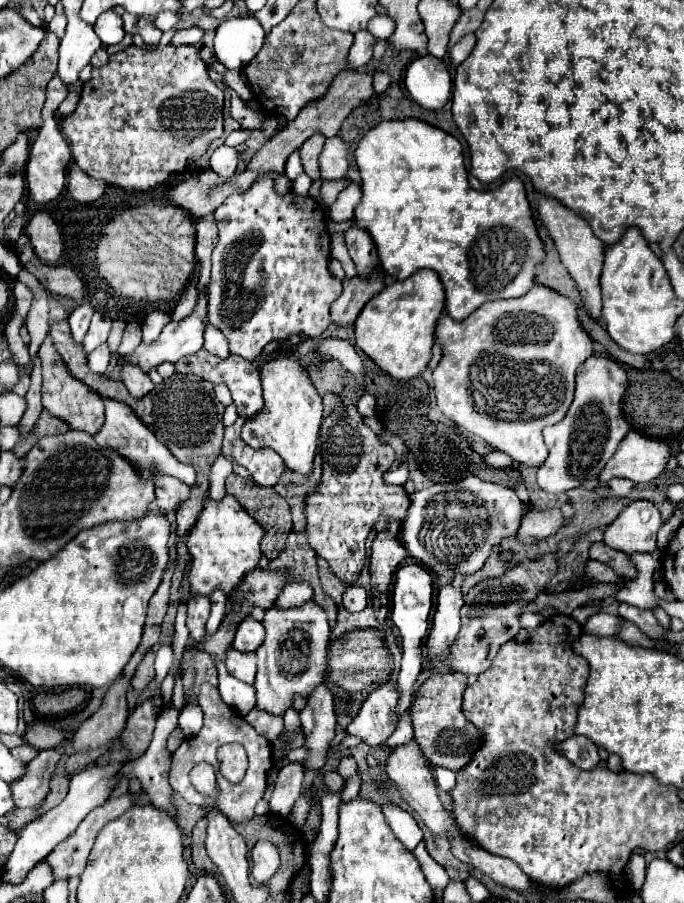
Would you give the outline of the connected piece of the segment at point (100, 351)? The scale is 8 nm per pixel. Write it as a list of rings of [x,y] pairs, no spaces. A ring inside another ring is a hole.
[[[102,344],[102,346],[98,346],[94,352],[88,354],[88,362],[90,362],[90,370],[92,370],[92,372],[100,372],[100,374],[104,374],[111,360],[112,352],[110,352],[108,344]]]

